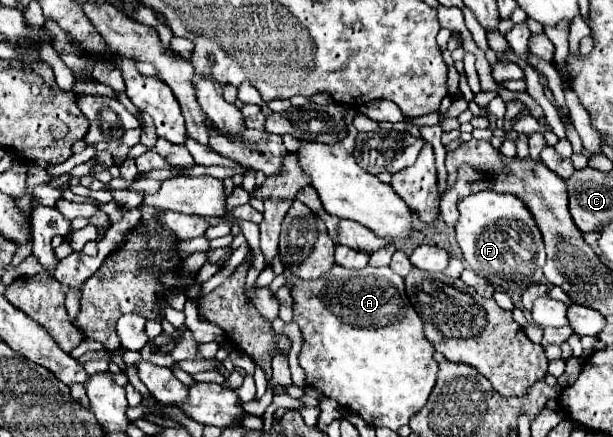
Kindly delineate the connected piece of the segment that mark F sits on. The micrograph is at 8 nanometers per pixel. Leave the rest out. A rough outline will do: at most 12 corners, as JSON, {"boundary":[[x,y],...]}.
{"boundary":[[469,194],[455,232],[501,290],[543,278],[541,232],[517,196]]}

